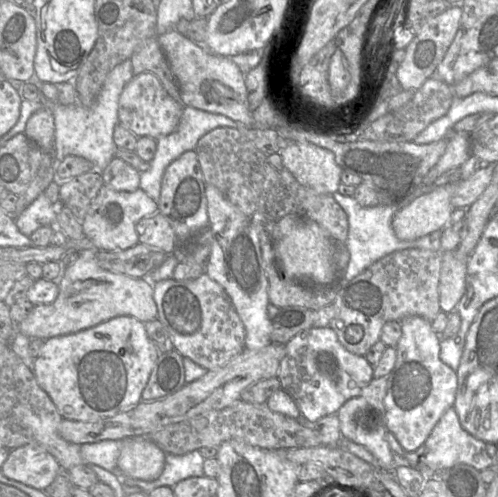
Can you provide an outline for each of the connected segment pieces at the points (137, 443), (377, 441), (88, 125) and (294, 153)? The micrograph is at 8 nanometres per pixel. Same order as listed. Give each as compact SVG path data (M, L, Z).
M146 436L125 438L117 467L127 477L152 481L160 477L166 454Z
M387 377L373 378L361 394L345 402L336 413L340 421L342 439L362 445L378 460L385 471L394 473L394 457L386 441L384 398L387 392Z
M130 59L117 65L107 76L103 88L90 107L81 104L61 105L49 102L41 93L39 100L44 106L49 106L53 112L55 124L55 143L53 158L60 162L66 156L81 156L89 160L95 170L103 170L115 158L118 148L113 140L115 127L119 124L118 101L126 84L133 78L133 67Z
M290 142L279 154L284 167L300 184L323 194L332 195L338 191L343 169L329 150L312 144Z

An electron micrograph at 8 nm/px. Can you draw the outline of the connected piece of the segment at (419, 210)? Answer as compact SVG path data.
M448 183L435 188L432 192L416 198L409 205L399 210L392 220L392 228L397 238L404 241L412 241L447 227L451 213L454 210L451 205L451 197L455 187L456 183Z

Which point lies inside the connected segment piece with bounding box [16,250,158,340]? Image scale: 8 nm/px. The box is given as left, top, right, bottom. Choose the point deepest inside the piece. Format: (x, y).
(88, 295)

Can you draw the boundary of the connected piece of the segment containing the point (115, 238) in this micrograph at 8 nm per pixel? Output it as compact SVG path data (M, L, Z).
M105 185L101 187L82 220L84 235L100 251L122 251L139 243L137 223L144 217L158 212L157 203L142 189L132 192L116 191Z

